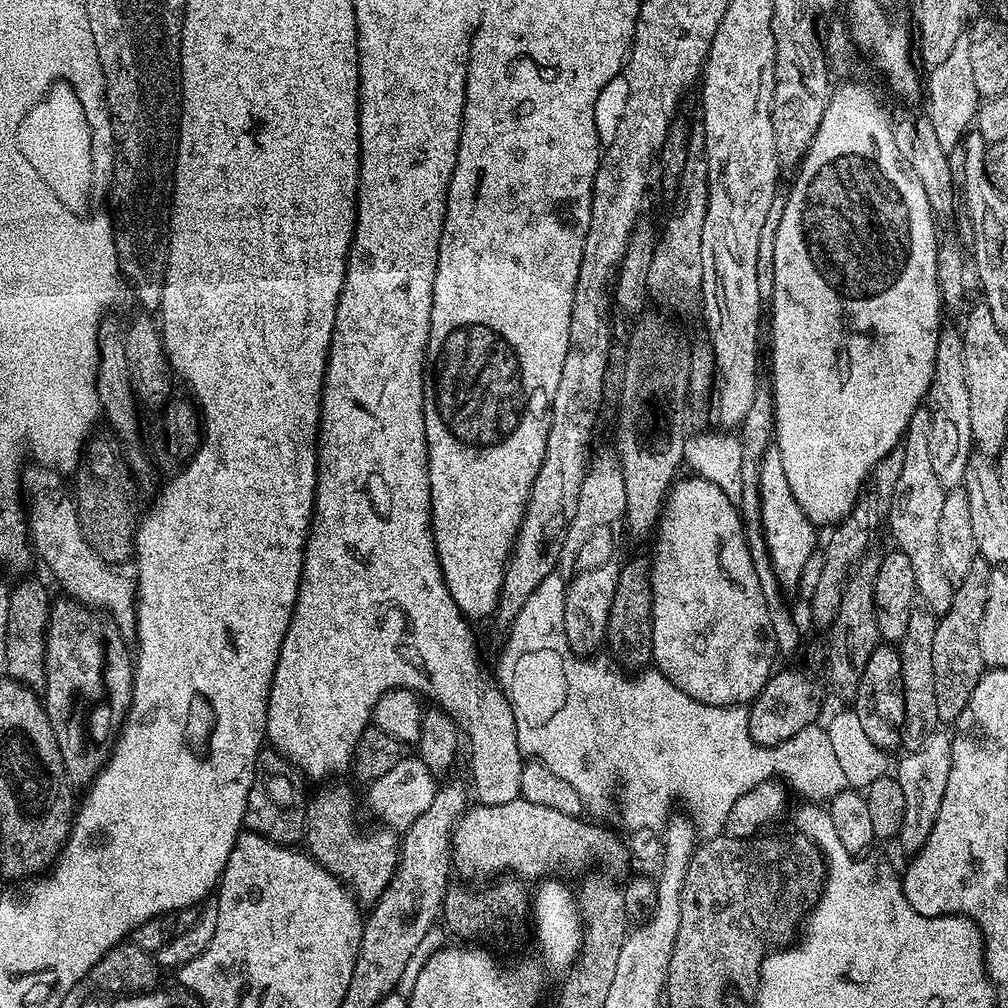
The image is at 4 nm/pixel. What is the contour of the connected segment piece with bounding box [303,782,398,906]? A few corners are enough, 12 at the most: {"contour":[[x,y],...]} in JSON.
{"contour":[[329,783],[307,801],[308,855],[372,906],[395,843],[372,844],[356,800]]}

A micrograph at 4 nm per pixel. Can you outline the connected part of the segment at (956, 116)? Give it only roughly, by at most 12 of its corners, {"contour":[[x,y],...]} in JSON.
{"contour":[[967,39],[927,73],[928,114],[946,153],[982,97]]}

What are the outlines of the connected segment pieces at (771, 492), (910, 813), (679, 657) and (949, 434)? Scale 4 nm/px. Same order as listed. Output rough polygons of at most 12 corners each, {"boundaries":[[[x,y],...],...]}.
{"boundaries":[[[782,458],[760,462],[761,526],[781,585],[812,556],[817,529],[786,486]],[[929,732],[894,764],[906,797],[898,844],[930,838],[950,778],[952,738]],[[688,474],[654,529],[652,664],[748,706],[774,668],[731,497]],[[941,331],[924,403],[928,459],[946,490],[974,448],[963,337]]]}

